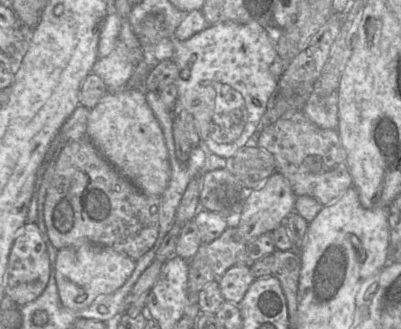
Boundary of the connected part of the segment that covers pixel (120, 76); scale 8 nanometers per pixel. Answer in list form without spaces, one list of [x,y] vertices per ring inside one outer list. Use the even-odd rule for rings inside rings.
[[[118,40],[115,48],[107,57],[97,59],[91,73],[98,75],[104,81],[108,92],[120,92],[125,90],[125,85],[132,76],[134,67],[125,44]]]

